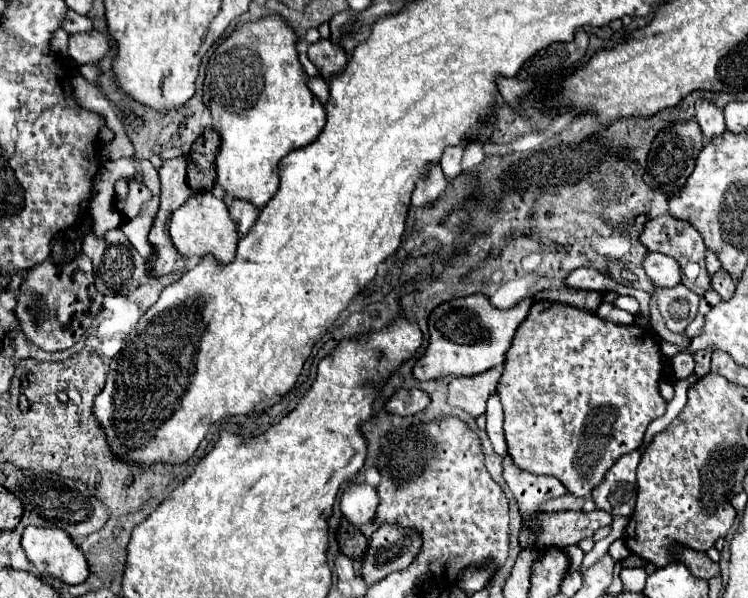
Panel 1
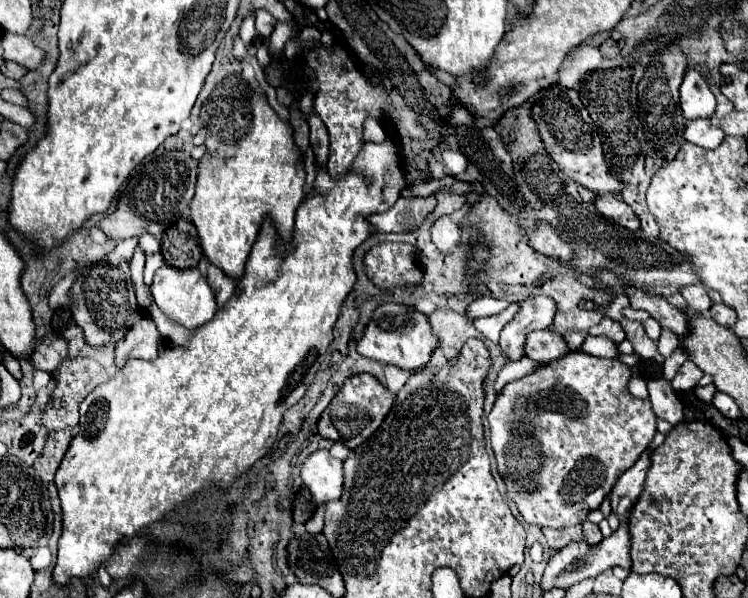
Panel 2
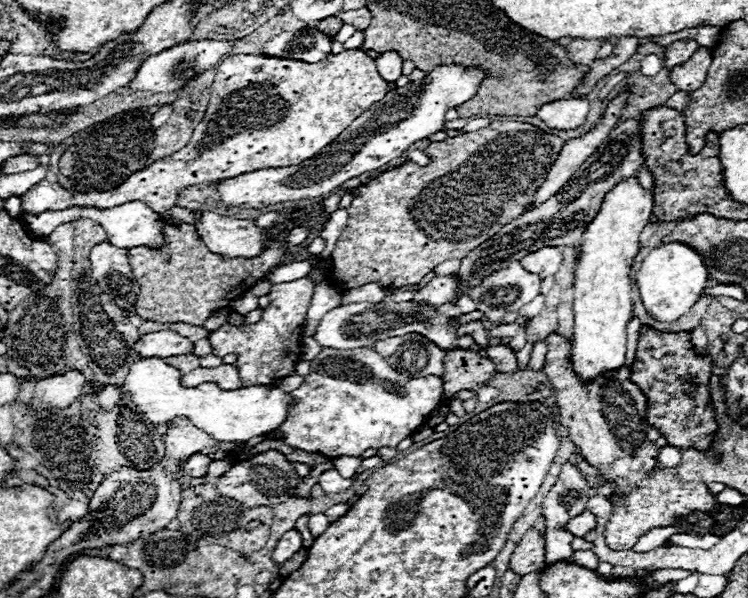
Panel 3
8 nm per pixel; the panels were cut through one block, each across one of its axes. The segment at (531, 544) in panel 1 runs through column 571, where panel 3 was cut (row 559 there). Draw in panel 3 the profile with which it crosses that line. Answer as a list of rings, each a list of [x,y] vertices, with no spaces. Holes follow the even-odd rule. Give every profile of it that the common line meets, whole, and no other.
[[[530,528],[522,540],[518,542],[514,554],[512,554],[512,560],[510,560],[510,570],[516,572],[518,576],[524,576],[524,574],[530,574],[530,572],[536,572],[540,570],[546,560],[544,560],[544,538],[538,536],[540,532],[536,528]]]

